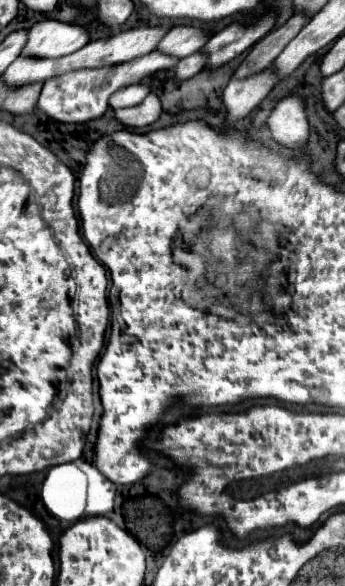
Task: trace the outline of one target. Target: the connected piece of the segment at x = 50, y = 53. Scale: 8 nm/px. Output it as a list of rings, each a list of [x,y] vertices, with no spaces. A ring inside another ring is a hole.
[[[44,19],[28,29],[28,41],[20,57],[56,59],[70,55],[88,43],[88,31],[80,25],[62,23],[56,19]]]

